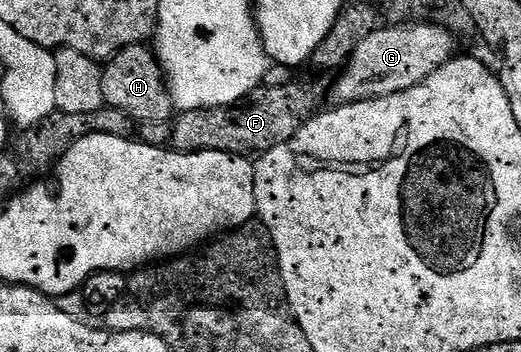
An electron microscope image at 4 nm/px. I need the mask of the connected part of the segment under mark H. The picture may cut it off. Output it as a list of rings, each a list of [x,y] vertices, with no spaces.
[[[137,44],[122,48],[115,56],[103,63],[102,78],[105,103],[109,107],[121,110],[140,122],[168,122],[174,118],[172,93],[168,90],[166,71],[160,65],[155,49]]]

